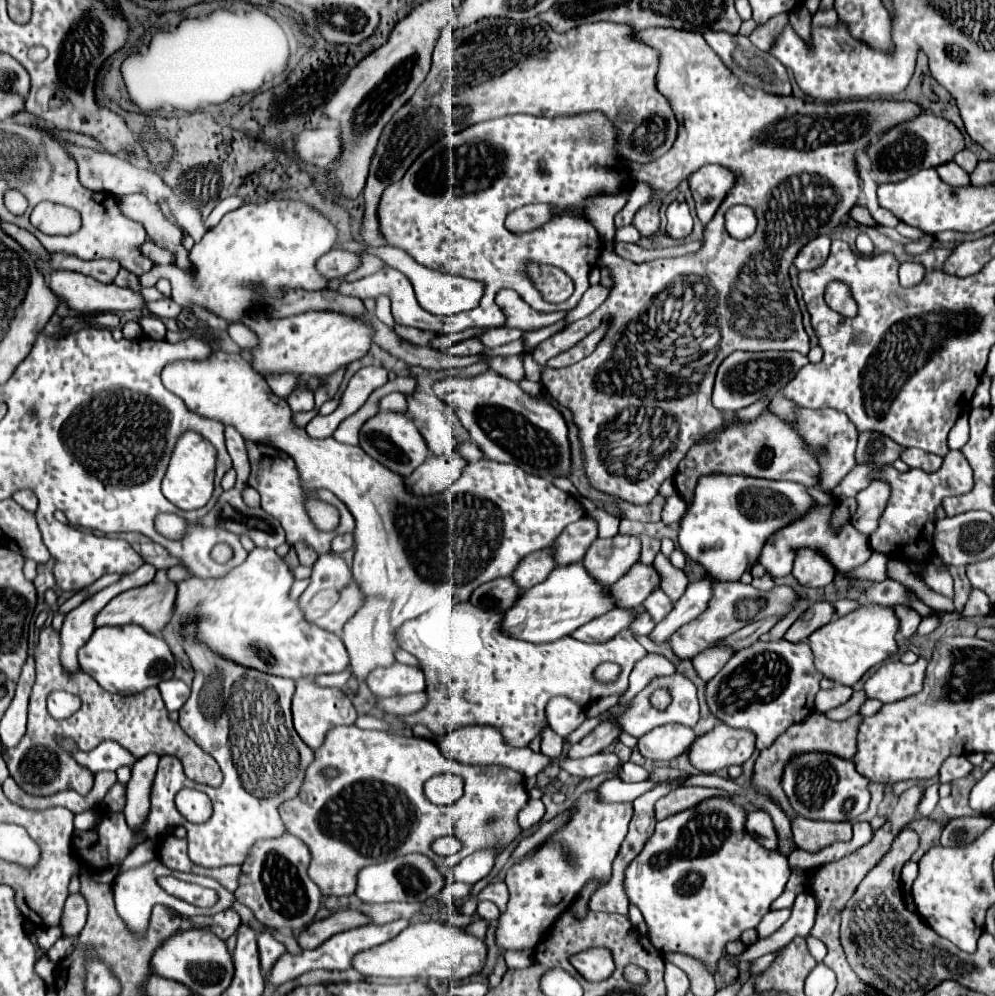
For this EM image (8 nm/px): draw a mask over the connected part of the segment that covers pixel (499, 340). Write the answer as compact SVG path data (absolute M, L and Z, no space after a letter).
M497 327L491 329L487 333L483 333L479 339L485 343L485 347L497 347L497 345L505 345L511 343L511 339L519 339L523 333L519 329L505 329L505 327Z

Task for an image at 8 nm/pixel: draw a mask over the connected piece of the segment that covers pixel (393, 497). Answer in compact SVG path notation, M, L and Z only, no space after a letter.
M213 351L207 359L175 361L163 369L161 379L171 393L179 395L185 405L201 417L231 425L243 435L243 439L267 443L291 455L299 467L299 481L303 493L307 495L305 503L307 515L311 515L311 519L313 511L319 513L323 507L319 499L313 497L321 489L335 493L355 517L353 577L363 591L365 601L363 607L359 607L359 613L355 613L343 627L341 639L351 657L351 671L359 681L365 681L365 677L375 667L387 667L395 663L393 651L399 647L395 631L399 625L413 617L419 617L437 603L467 601L471 591L475 591L475 587L479 587L481 583L497 577L509 577L525 555L549 547L569 523L585 515L579 501L573 495L555 487L551 481L525 473L521 467L515 467L511 463L495 463L489 459L471 463L463 469L463 475L455 481L455 495L451 491L427 497L411 495L405 489L405 479L401 475L389 471L387 467L371 459L361 447L339 443L333 437L311 439L305 429L293 423L293 411L289 409L287 401L279 399L269 389L267 381L257 375L239 353Z

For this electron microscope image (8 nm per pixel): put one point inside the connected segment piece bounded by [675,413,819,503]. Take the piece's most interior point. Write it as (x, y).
(767, 447)

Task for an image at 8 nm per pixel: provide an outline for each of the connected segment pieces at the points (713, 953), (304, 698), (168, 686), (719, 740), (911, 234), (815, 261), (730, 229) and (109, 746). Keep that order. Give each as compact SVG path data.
M709 799L709 801L703 801L701 805L697 805L695 809L671 815L671 817L657 823L655 833L651 835L651 839L645 843L643 851L635 857L635 861L625 871L625 891L629 895L629 901L641 909L641 913L645 917L645 923L647 923L647 935L649 935L651 943L655 945L655 949L659 949L661 953L689 955L689 957L697 959L699 963L703 963L709 973L717 973L717 961L723 955L725 945L729 941L737 941L745 929L751 929L751 927L759 925L763 915L769 911L769 905L785 891L785 885L787 885L789 875L791 875L791 867L789 867L785 855L779 855L779 851L769 851L769 849L761 847L757 843L757 839L745 831L745 827L743 827L745 817L747 817L745 809L739 807L739 803L735 803L731 799Z
M311 679L297 681L297 689L293 695L293 723L295 723L295 731L299 733L299 737L311 749L321 747L329 729L339 727L339 725L353 725L355 719L357 719L355 707L351 705L351 701L347 699L343 691L333 689L333 687L319 687Z
M167 679L159 683L159 689L167 705L167 711L179 711L183 703L189 699L189 687L181 679Z
M719 723L715 729L699 735L687 749L695 769L715 773L719 769L741 765L755 751L755 735L745 729L733 729Z
M899 223L899 225L897 225L897 231L899 231L903 237L911 239L911 241L919 241L921 237L925 237L925 231L919 231L917 227L907 227L907 223Z
M821 235L819 239L813 239L811 243L807 243L807 245L799 251L799 255L795 257L795 263L793 263L793 265L795 265L799 271L815 269L815 267L819 267L819 265L827 259L829 247L831 247L831 239L829 239L827 235Z
M733 205L725 213L725 229L735 239L747 239L755 229L755 211L747 205Z
M103 741L99 743L91 753L83 753L79 759L81 765L91 769L93 773L97 771L117 771L123 765L133 765L135 757L127 753L119 743L115 741Z

